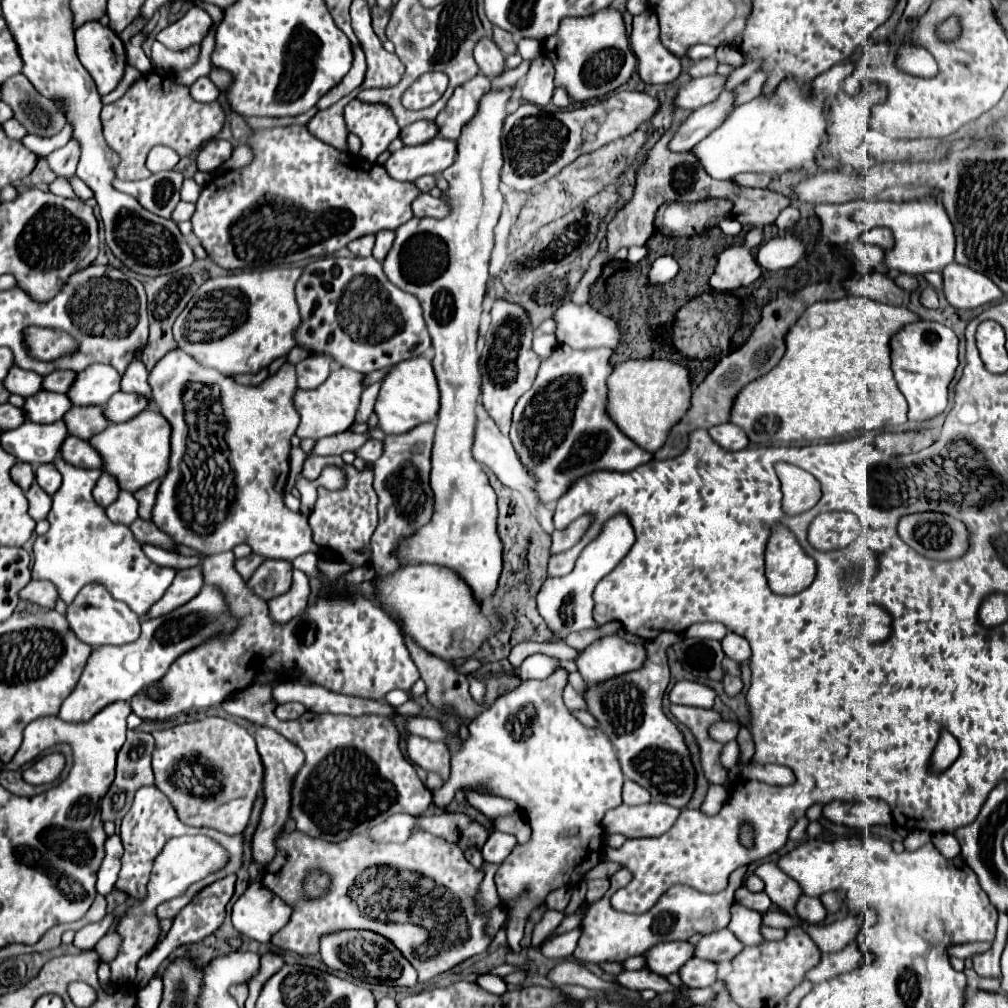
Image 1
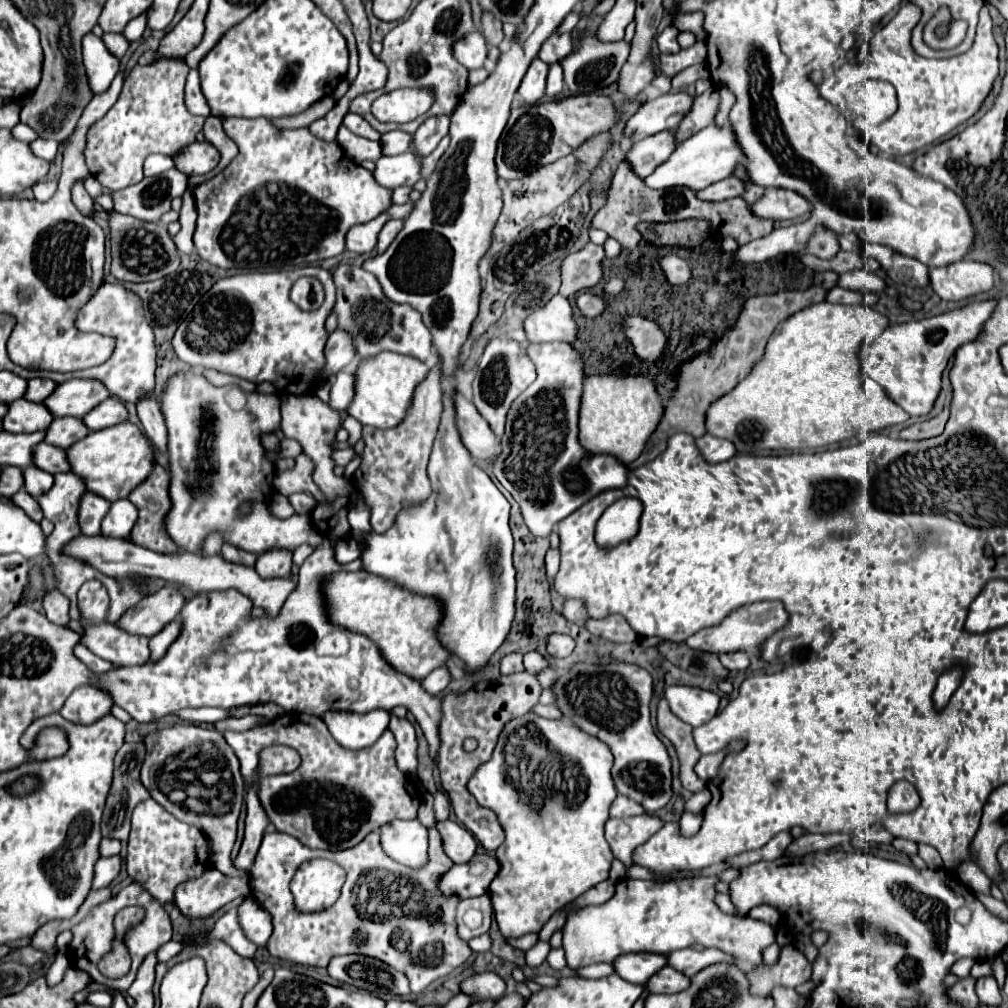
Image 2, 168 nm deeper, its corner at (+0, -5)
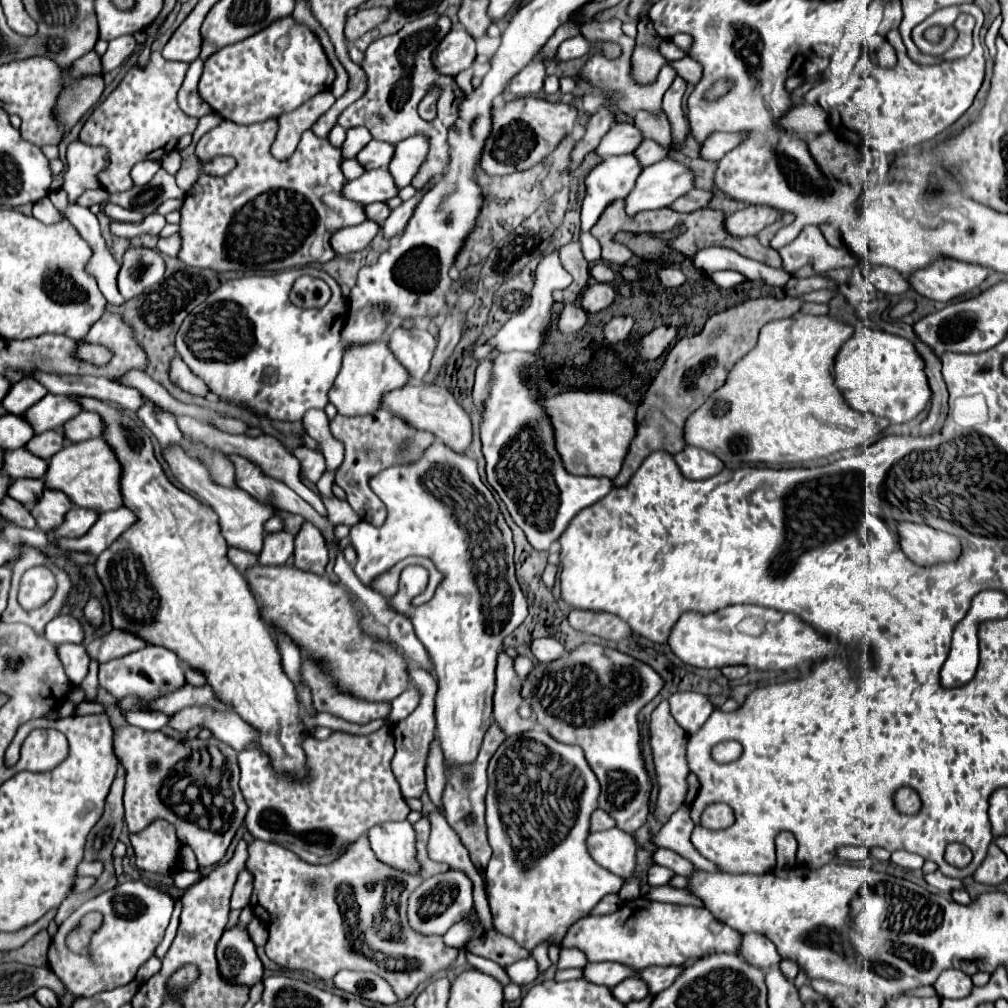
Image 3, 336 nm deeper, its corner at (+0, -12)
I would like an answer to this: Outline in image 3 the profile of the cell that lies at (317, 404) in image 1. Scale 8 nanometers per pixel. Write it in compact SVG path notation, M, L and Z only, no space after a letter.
M328 498L324 500L326 508L328 508L328 520L338 526L338 524L344 524L344 526L354 526L360 522L360 516L350 508L350 504L346 500L338 500L338 498Z

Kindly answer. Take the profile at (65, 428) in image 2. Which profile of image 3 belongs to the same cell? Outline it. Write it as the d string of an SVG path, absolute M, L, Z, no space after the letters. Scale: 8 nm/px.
M48 430L42 434L36 434L28 444L26 450L36 454L38 458L50 460L54 456L54 452L58 452L64 446L64 436L58 430Z

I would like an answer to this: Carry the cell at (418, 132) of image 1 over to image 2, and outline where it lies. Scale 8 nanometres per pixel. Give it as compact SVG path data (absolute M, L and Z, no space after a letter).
M390 131L382 135L382 151L384 155L400 155L410 149L410 133L406 131Z

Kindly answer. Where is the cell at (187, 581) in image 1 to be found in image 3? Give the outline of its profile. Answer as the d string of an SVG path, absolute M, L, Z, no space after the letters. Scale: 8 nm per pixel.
M110 630L108 634L96 638L94 642L90 642L86 646L86 652L88 652L88 658L90 660L96 660L98 664L104 664L108 660L114 660L114 658L120 658L120 656L126 656L130 652L136 652L136 650L142 650L146 646L144 640L124 632L124 630Z

